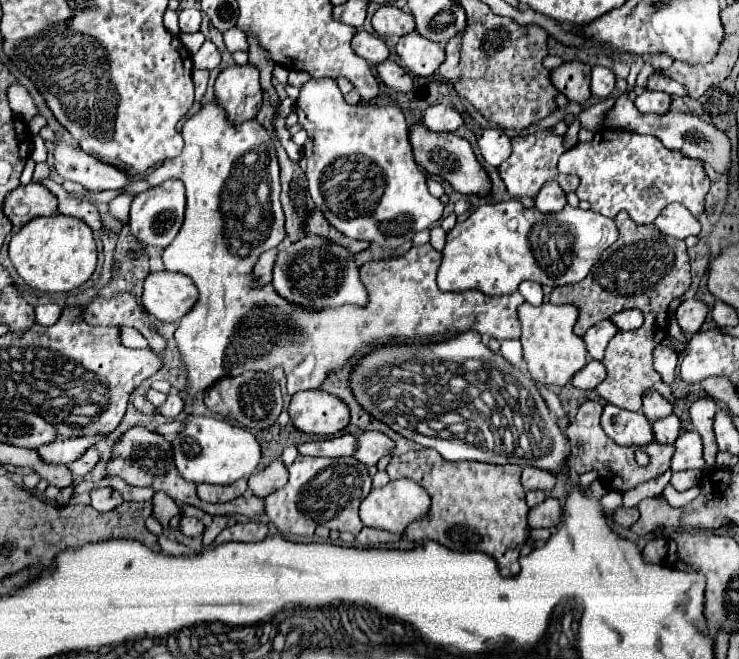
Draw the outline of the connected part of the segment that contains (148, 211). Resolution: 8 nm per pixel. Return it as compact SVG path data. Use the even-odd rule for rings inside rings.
M178 178L166 180L160 186L144 190L134 196L130 206L130 230L134 236L140 236L144 246L158 246L166 248L178 234L182 220L184 220L184 184Z

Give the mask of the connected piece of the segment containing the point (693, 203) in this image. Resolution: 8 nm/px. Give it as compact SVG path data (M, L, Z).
M598 130L592 142L576 144L566 150L558 160L558 170L580 178L576 194L580 200L590 202L592 212L614 218L620 210L626 210L638 224L652 224L672 202L686 206L692 214L702 214L704 198L710 188L700 160L686 158L678 150L668 150L656 136L636 132Z

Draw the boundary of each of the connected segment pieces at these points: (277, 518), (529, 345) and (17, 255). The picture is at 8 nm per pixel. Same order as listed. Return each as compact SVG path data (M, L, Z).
M302 456L288 466L290 480L284 488L266 496L266 516L268 520L286 536L312 536L316 526L326 526L338 532L358 534L362 530L362 520L358 516L360 502L372 490L372 478L368 466L358 462L354 456L348 458L316 458Z
M524 302L518 308L518 318L522 324L522 350L524 360L528 364L530 376L540 384L554 384L564 386L578 370L582 370L588 364L588 352L586 344L580 336L574 334L574 324L578 320L578 308L574 304L562 304L556 306L552 302L546 302L542 306L530 306Z
M64 214L30 220L12 236L8 250L18 276L40 292L70 292L82 286L92 276L98 262L92 230L82 220Z

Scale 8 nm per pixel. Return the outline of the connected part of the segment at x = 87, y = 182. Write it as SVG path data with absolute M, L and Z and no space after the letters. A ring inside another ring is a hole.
M62 142L56 144L54 152L54 168L64 180L72 180L82 184L86 190L100 192L100 190L112 190L112 188L124 188L132 182L132 176L128 176L124 170L100 162L80 148L66 146Z

